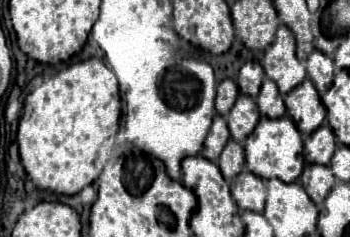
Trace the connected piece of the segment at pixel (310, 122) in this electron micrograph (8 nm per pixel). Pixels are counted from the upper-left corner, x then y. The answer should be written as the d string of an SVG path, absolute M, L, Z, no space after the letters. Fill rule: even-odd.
M303 80L285 96L289 118L303 134L311 134L325 120L325 108L311 80Z

